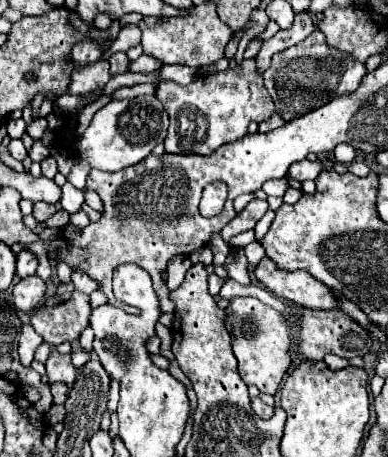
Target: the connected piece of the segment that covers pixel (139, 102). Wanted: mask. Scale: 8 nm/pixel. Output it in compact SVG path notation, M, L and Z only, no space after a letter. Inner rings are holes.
M139 95L133 99L113 99L101 107L91 125L77 141L77 157L101 171L121 171L143 161L157 143L167 135L169 115L155 95Z

